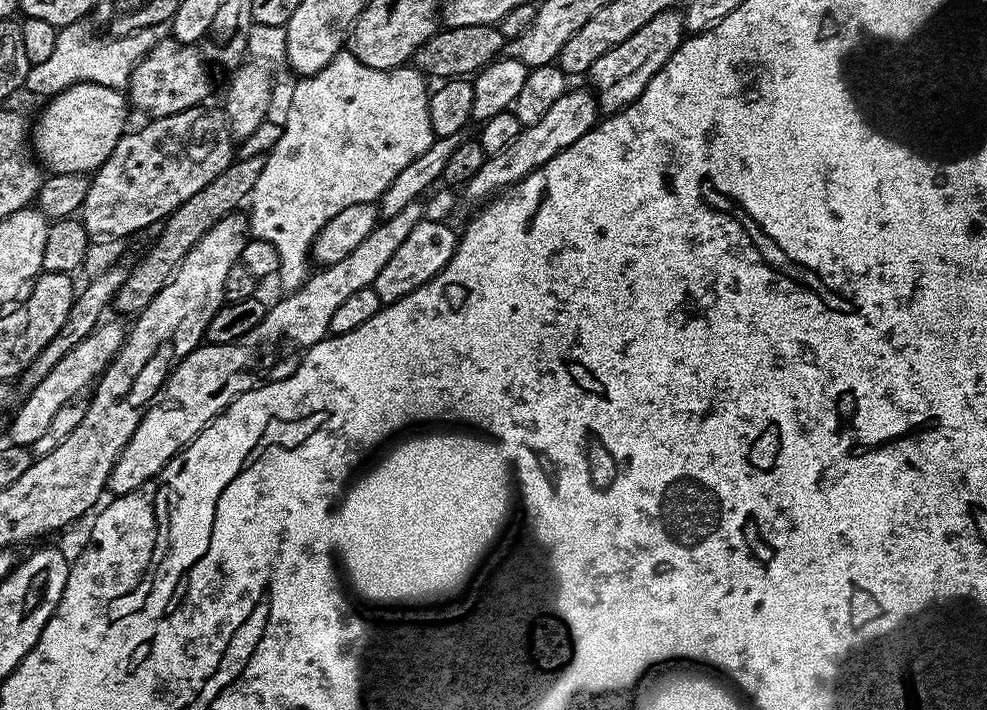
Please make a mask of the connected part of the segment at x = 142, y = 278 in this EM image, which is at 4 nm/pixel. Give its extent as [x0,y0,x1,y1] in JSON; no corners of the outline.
[111,154,264,314]

